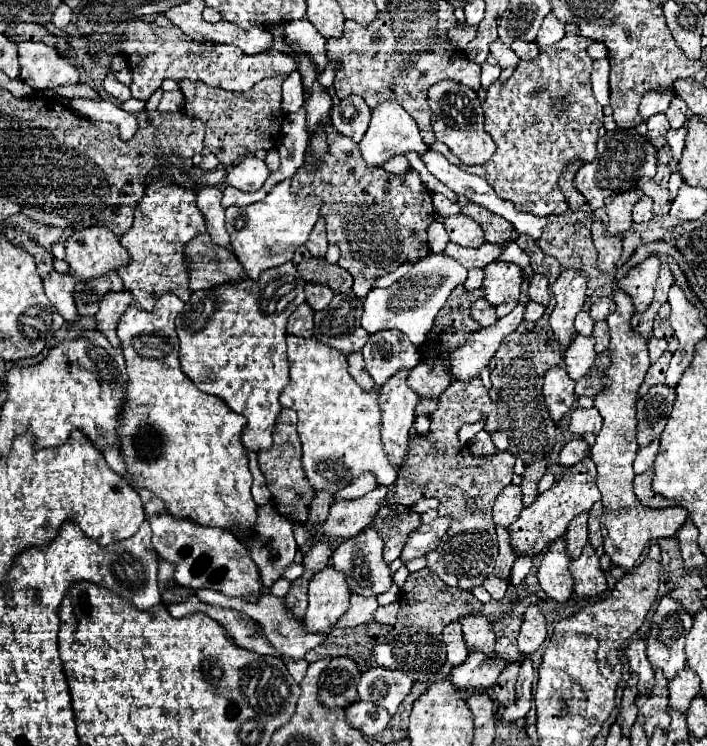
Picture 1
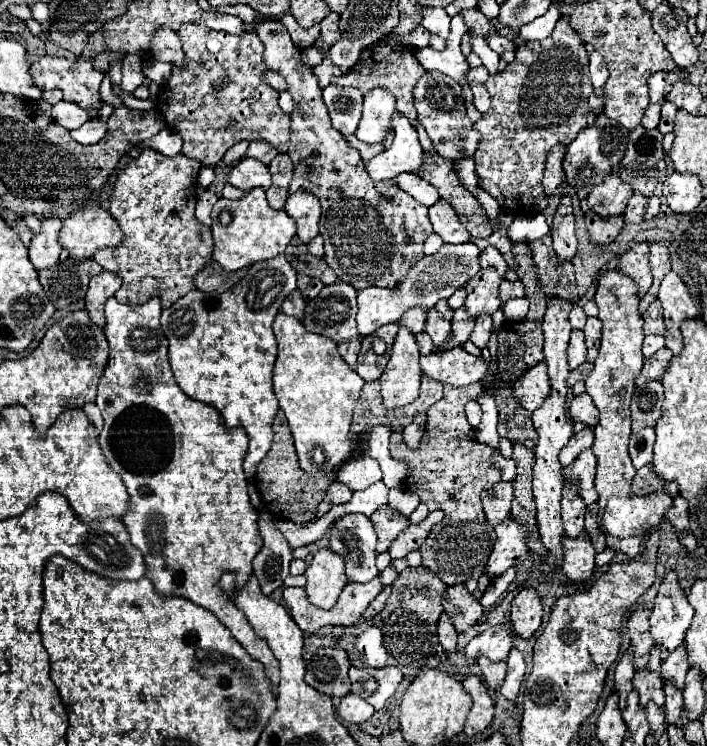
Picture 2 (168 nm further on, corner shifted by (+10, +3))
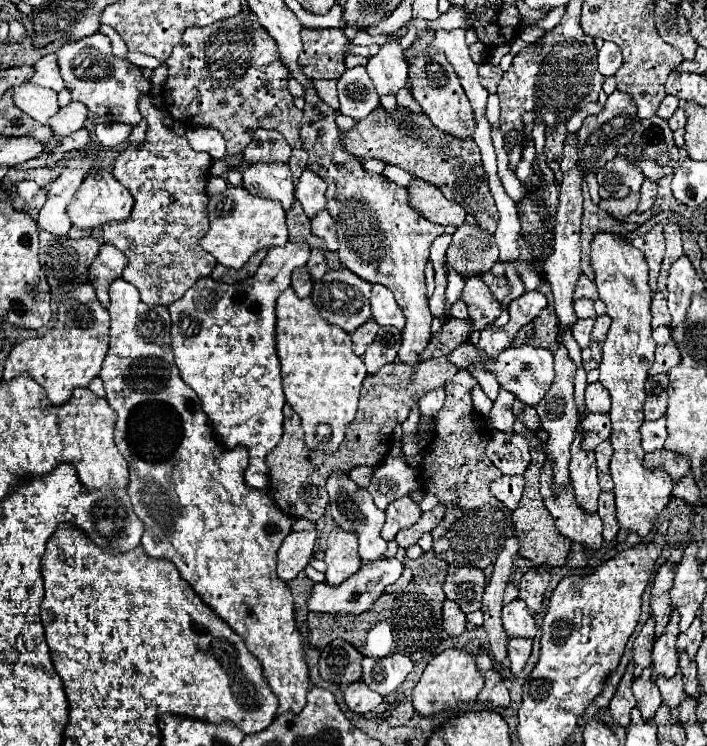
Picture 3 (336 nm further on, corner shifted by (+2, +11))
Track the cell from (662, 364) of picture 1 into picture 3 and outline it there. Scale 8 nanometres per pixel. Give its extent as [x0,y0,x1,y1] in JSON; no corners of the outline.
[650,342,680,374]

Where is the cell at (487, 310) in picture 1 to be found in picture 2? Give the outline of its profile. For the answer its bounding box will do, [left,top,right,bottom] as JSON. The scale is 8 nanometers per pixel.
[436,308,476,352]

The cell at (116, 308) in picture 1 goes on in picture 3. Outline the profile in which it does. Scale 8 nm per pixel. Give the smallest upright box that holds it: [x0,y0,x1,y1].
[88,244,128,308]

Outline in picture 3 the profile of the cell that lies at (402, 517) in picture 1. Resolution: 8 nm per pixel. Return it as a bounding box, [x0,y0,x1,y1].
[382,496,422,536]

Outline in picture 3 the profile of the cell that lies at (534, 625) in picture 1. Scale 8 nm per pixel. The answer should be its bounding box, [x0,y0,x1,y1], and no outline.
[518,568,550,616]

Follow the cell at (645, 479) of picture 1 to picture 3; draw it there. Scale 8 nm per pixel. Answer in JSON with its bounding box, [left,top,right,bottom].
[644,450,690,482]

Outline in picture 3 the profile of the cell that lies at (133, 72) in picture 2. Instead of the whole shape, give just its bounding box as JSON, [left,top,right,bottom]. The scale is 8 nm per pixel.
[102,94,218,306]

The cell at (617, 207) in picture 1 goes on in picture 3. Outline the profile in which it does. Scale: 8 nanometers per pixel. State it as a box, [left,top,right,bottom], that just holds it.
[598,156,644,198]

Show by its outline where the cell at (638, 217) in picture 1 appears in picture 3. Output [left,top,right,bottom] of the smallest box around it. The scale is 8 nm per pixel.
[638,180,656,212]

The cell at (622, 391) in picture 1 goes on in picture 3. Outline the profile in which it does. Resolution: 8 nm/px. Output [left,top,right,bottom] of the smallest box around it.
[590,232,674,538]

